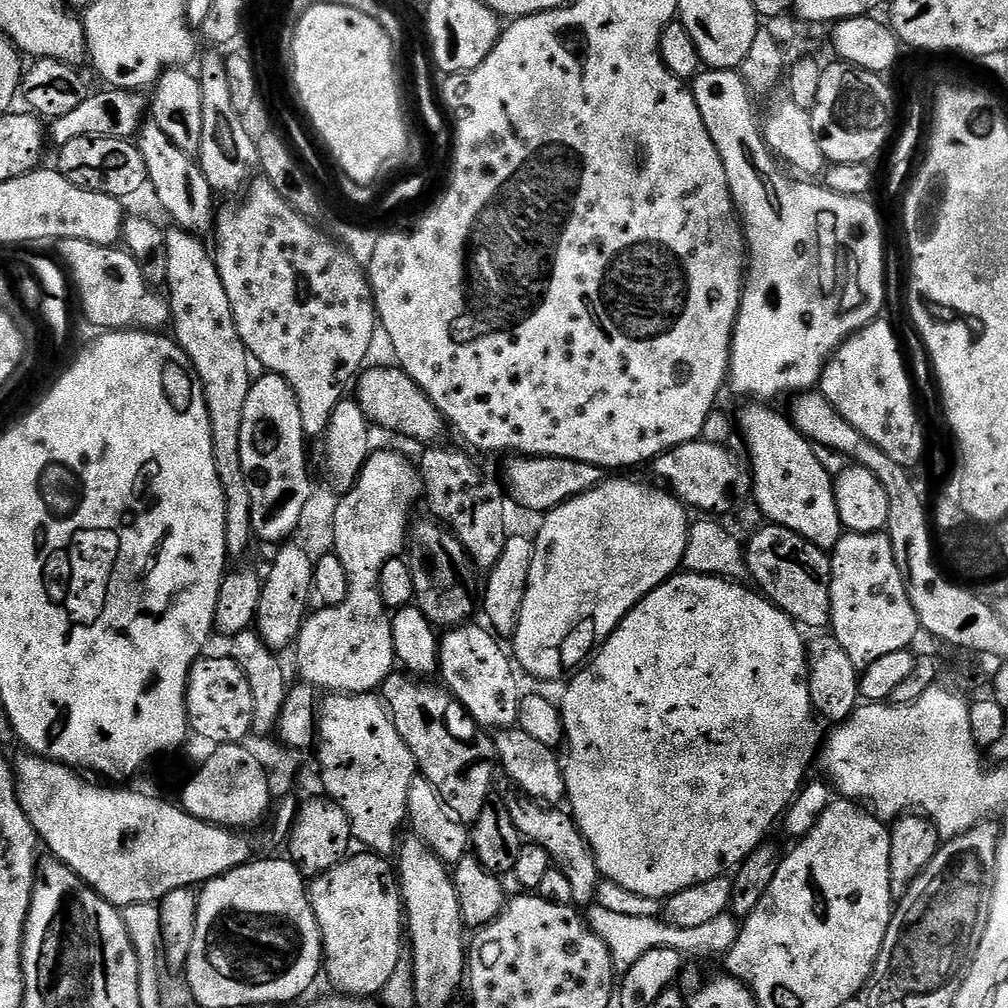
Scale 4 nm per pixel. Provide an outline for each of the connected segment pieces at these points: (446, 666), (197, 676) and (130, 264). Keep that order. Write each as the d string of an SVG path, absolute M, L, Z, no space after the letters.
M469 622L447 629L439 637L438 676L441 676L439 679L443 687L452 693L455 703L461 704L464 711L473 716L481 728L485 730L514 728L517 727L520 718L522 695L522 689L516 685L517 669L506 648L504 653L503 646L499 644L501 641L487 627L484 628L479 628L476 622Z
M201 655L188 675L186 703L188 703L188 727L204 740L209 740L212 746L222 744L238 744L247 741L247 736L253 735L252 719L254 718L254 694L250 694L250 682L246 682L246 674L227 655Z
M66 238L55 245L55 255L58 257L65 273L70 277L71 287L80 295L80 308L84 316L93 324L96 330L143 330L145 332L160 332L170 324L168 301L159 291L153 290L147 278L141 261L131 252L120 246L107 248L94 242L86 242L82 238Z

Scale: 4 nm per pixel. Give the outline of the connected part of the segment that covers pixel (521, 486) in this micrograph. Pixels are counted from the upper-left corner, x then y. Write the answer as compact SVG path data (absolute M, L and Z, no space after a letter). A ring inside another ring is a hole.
M525 456L509 460L512 461L504 468L505 481L503 480L507 495L511 499L513 496L522 507L529 508L537 514L549 512L570 498L586 494L591 488L603 484L606 479L605 469L594 466L590 462L578 462L570 458Z

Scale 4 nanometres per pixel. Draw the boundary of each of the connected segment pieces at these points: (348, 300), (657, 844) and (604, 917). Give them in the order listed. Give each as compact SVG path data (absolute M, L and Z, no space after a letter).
M265 178L253 180L240 202L237 208L219 209L214 216L216 265L234 310L238 334L249 357L255 363L257 360L265 373L282 377L294 390L305 437L323 437L338 402L345 399L344 387L359 377L376 332L378 336L368 273L343 243L335 244L322 229L315 228L316 224L286 202Z
M685 571L672 576L665 584L659 584L649 596L639 600L587 665L567 681L568 689L562 699L568 748L568 761L565 759L562 764L566 804L569 804L571 817L586 838L601 877L618 882L618 886L622 886L622 890L630 890L630 894L642 894L642 898L664 902L682 890L690 890L690 886L731 873L759 844L765 843L767 836L764 835L771 830L772 823L775 820L777 823L788 811L796 793L805 783L804 775L812 759L815 756L817 759L822 732L820 736L820 728L816 725L818 713L810 698L805 633L767 596L755 587L744 586L722 576L699 576L697 572Z
M591 905L586 912L586 919L592 932L598 934L606 942L611 952L613 967L619 973L625 973L634 966L647 951L656 948L674 948L684 956L720 956L733 948L740 933L739 921L731 913L724 913L705 925L696 926L692 930L674 927L657 917L631 917L628 914L611 913L600 905Z

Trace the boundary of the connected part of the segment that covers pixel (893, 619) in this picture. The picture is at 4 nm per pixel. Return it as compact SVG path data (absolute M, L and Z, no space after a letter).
M848 532L840 537L831 549L832 581L830 602L832 603L831 635L850 654L857 670L878 662L885 654L894 650L911 649L916 635L921 635L920 619L910 602L910 594L904 585L898 562L894 558L894 546L884 532L858 534Z

